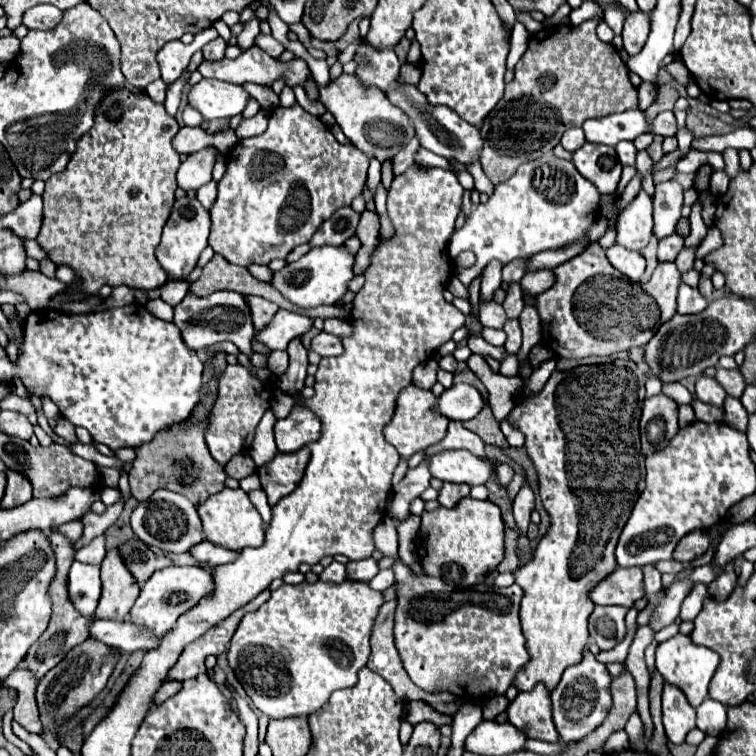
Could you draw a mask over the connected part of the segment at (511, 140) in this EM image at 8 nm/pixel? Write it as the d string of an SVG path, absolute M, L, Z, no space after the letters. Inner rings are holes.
M593 17L577 27L555 25L555 29L541 29L531 37L525 55L515 65L515 79L507 83L503 99L487 115L481 127L481 135L485 139L481 149L481 167L495 185L507 181L519 165L549 153L555 145L559 145L561 135L567 129L581 127L587 119L597 119L637 107L637 89L629 81L629 69L621 61L619 51L597 37L599 23L601 19Z

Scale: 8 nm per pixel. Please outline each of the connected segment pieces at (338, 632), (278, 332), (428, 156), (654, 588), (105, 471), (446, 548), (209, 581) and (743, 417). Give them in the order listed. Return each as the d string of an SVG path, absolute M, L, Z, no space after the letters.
M345 579L343 583L305 581L301 585L281 585L271 593L269 601L241 619L229 643L229 665L253 705L269 719L309 717L327 703L333 691L353 687L357 683L357 673L369 659L369 637L381 605L383 593L373 591L369 583L361 581Z
M279 309L273 321L263 329L257 331L255 339L267 345L271 351L275 349L287 349L289 341L295 337L305 335L313 327L313 319L307 315L301 315L297 311Z
M421 146L415 153L415 162L426 166L433 166L433 167L440 167L443 169L447 169L456 174L455 169L452 167L452 165L447 159Z
M649 565L649 567L643 567L643 573L645 573L645 589L647 589L647 595L659 593L663 589L663 585L661 585L661 571L657 571L655 565Z
M97 467L97 469L99 469L99 475L107 487L117 487L121 473L115 467Z
M461 499L455 509L437 507L421 515L421 531L417 535L417 555L425 575L441 577L445 583L471 587L483 583L487 573L495 571L503 561L505 523L501 511L491 501Z
M173 565L167 569L155 571L151 575L151 579L141 587L141 593L131 609L131 621L153 629L155 635L163 635L175 627L175 621L179 619L179 615L183 615L185 611L195 607L203 597L213 595L213 587L215 587L213 575L211 575L211 571L207 571L203 567Z
M727 397L727 399L725 399L725 405L723 405L723 411L725 411L723 421L725 421L729 427L733 427L733 429L745 433L749 415L747 415L745 407L741 405L741 401L735 399L735 397Z

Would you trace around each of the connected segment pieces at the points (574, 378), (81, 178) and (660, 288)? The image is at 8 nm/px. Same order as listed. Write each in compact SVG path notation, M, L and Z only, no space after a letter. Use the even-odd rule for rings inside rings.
M617 359L607 365L577 367L565 373L555 371L541 393L531 397L521 395L509 415L511 423L525 435L525 447L539 473L539 495L551 515L551 529L539 541L533 561L513 573L515 583L523 589L519 617L529 651L529 663L517 671L511 683L519 693L531 691L537 683L543 683L547 691L553 691L553 687L561 681L565 667L581 661L581 655L589 643L587 619L595 607L589 599L589 591L605 575L609 575L613 567L617 567L617 539L631 515L635 499L645 487L645 457L641 455L639 443L639 417L645 401L645 381L637 379L633 369L633 361Z
M129 85L109 89L97 105L95 127L77 139L77 151L67 169L53 173L45 181L43 193L43 227L37 237L41 247L49 253L55 265L73 267L83 283L69 289L85 289L97 293L105 283L111 287L127 285L131 289L159 289L165 285L167 275L157 263L155 247L161 241L163 225L175 201L175 173L181 165L179 153L173 149L173 137L179 131L175 117L171 117L163 103L151 101L147 93L133 93Z
M593 243L581 255L555 267L555 285L537 295L537 311L545 343L567 359L591 355L613 355L643 347L659 325L677 313L677 287L681 275L674 262L659 262L649 282L631 283L605 257L605 249ZM657 315L657 317L655 317Z

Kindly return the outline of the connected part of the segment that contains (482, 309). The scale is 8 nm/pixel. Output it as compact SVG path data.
M479 301L479 319L483 327L493 327L493 329L501 329L507 321L507 315L503 311L503 307L495 301L489 303L481 303Z

